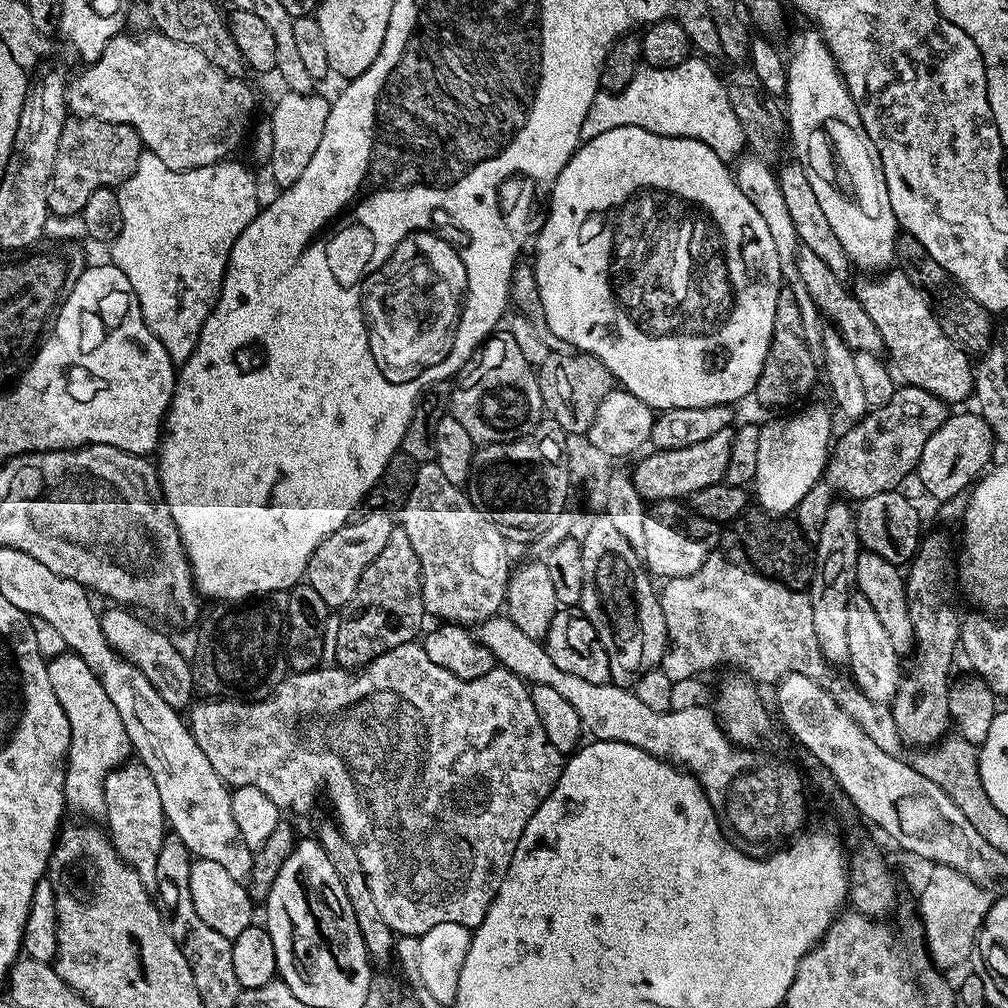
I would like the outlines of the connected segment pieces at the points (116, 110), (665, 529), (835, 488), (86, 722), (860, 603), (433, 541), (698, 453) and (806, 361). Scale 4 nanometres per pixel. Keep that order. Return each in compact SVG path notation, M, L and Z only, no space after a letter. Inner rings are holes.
M156 30L149 31L149 33L149 36L144 36L141 40L136 36L128 36L129 34L116 36L106 46L106 50L102 50L102 54L85 67L88 68L85 72L78 73L73 80L70 80L66 88L69 113L73 116L94 118L102 122L130 125L132 129L140 135L141 145L158 158L162 158L162 162L166 162L166 166L175 172L189 172L202 166L218 164L221 160L231 157L233 155L231 152L243 142L244 135L246 135L247 132L249 135L250 125L253 123L252 111L256 108L256 100L252 97L251 90L243 84L245 81L241 79L241 77L228 76L222 70L218 70L218 66L214 66L214 62L210 62L210 58L206 58L206 54L202 54L202 50L198 50L194 46L190 46L181 40L171 40L171 38Z
M649 511L643 527L643 541L645 552L642 563L653 577L671 578L677 576L693 576L706 562L711 552L717 551L720 540L721 525L712 520L703 520L701 516L688 514L683 520L680 516L659 516L658 513Z
M900 386L897 387L896 392L890 398L890 402L886 402L886 406L878 406L869 410L858 423L845 427L843 429L845 431L844 437L840 441L837 439L831 449L828 463L823 470L823 477L813 485L809 493L798 502L795 508L794 521L803 532L805 539L809 542L818 540L819 532L822 530L826 519L826 512L834 501L832 492L841 492L839 494L841 497L852 502L859 502L870 498L874 494L899 489L901 487L900 483L911 472L913 475L917 471L922 458L922 446L926 446L930 434L934 434L934 430L938 430L938 426L942 426L949 415L949 409L944 401L939 400L934 394L930 394L921 388Z
M75 654L56 656L47 661L50 686L54 686L54 694L66 714L70 724L70 746L68 747L68 762L64 769L64 798L69 809L76 812L85 812L85 817L98 818L104 816L104 783L109 774L116 767L125 763L130 756L130 741L126 734L126 726L122 726L122 718L110 702L110 694L102 686L102 682L86 666L83 658Z
M856 594L848 601L846 639L849 646L847 667L852 667L851 679L860 687L860 692L870 698L872 704L891 705L902 675L902 660L896 655L874 606L866 598Z
M424 462L416 469L416 485L408 501L402 506L404 524L402 531L410 538L414 554L418 554L420 563L420 593L425 613L429 617L437 616L437 621L451 622L461 626L474 626L481 620L488 620L505 607L508 594L508 548L509 541L503 534L474 506L467 491L460 484L450 482L442 474L439 463Z
M726 427L718 434L706 438L706 442L694 442L694 446L686 446L678 450L652 450L649 451L649 456L641 455L636 469L631 469L630 472L638 494L645 502L676 500L679 496L690 498L706 486L721 483L730 464L733 435L733 429Z
M781 287L778 306L774 310L774 334L766 362L762 366L762 374L756 383L754 400L768 408L784 408L787 404L802 399L815 386L816 376L818 380L818 362L815 357L808 356L802 316L795 304L794 294L789 287Z

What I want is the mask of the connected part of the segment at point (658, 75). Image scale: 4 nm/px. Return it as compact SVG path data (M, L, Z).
M689 58L673 68L644 66L630 78L626 90L597 92L580 127L581 141L593 140L598 134L606 134L606 130L618 130L618 126L638 126L654 134L701 140L714 154L739 157L746 148L744 131L734 106L730 106L721 73L719 76L708 64L711 63L704 58Z

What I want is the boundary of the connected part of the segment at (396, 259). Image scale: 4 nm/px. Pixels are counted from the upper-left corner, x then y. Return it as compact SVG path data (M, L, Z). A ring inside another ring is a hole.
M434 226L408 228L407 234L392 244L388 256L376 268L368 268L350 290L356 292L368 356L388 388L416 384L424 372L432 372L450 359L456 352L456 340L460 340L460 324L472 312L468 308L468 300L472 300L468 260L456 244L456 235Z

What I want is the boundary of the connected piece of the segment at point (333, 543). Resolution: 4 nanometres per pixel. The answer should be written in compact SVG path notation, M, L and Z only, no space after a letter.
M376 511L380 512L372 512L361 520L353 519L334 534L327 536L310 558L306 573L307 587L313 588L318 598L322 598L322 602L328 604L329 609L343 609L344 605L350 602L350 598L354 598L366 566L370 566L370 562L374 562L374 558L382 554L386 538L390 538L390 534L394 531L391 518L384 513L387 511Z

